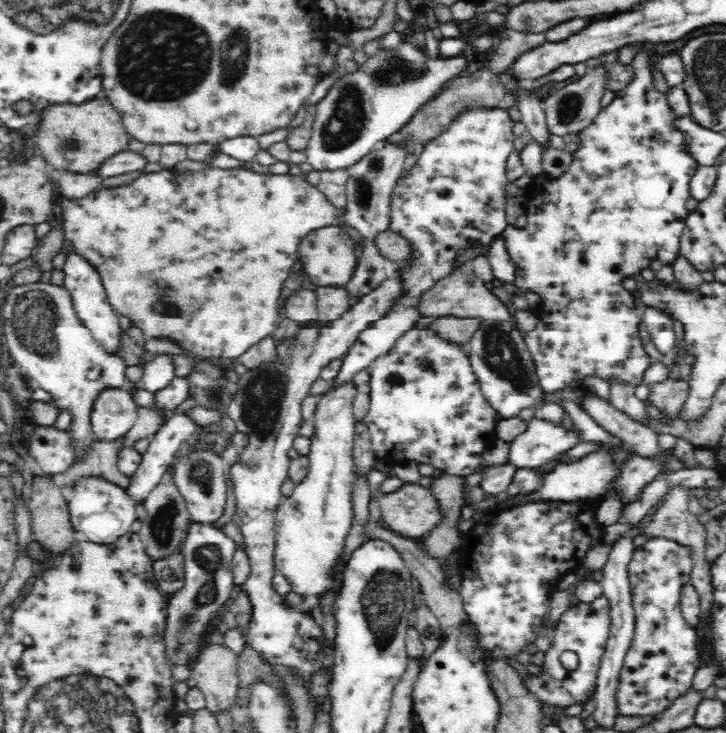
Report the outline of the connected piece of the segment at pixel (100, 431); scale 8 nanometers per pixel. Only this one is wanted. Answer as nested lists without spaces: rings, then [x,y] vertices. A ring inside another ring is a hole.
[[[104,388],[90,408],[91,433],[104,440],[124,437],[136,422],[138,408],[132,393],[121,388]]]

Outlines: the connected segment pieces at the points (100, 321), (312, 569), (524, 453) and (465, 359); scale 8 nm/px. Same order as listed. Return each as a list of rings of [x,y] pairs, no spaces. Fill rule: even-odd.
[[[68,245],[64,250],[67,257],[66,263],[62,268],[64,272],[64,287],[70,291],[74,300],[74,311],[77,311],[78,318],[84,324],[84,327],[90,330],[92,337],[104,347],[104,351],[111,354],[119,354],[119,345],[121,342],[122,330],[118,322],[118,314],[114,312],[114,308],[108,303],[100,274],[92,262]]]
[[[345,382],[340,386],[328,386],[327,390],[320,394],[316,402],[316,410],[312,418],[312,425],[316,427],[314,436],[310,438],[310,453],[308,457],[308,474],[304,480],[300,480],[294,488],[292,495],[283,498],[275,514],[275,570],[282,573],[290,582],[291,594],[298,594],[303,602],[311,602],[310,607],[304,607],[302,613],[306,617],[321,617],[326,603],[324,598],[331,594],[334,599],[344,590],[342,570],[344,570],[345,540],[353,523],[353,490],[355,487],[355,462],[353,446],[355,426],[357,419],[354,417],[353,401],[356,395],[356,387],[351,382]]]
[[[533,418],[527,430],[510,442],[508,463],[519,468],[538,468],[580,443],[577,430],[565,430],[553,422]]]
[[[429,328],[426,329],[411,329],[408,330],[403,336],[398,338],[398,341],[394,343],[388,355],[378,358],[370,368],[370,406],[368,413],[362,419],[366,427],[369,429],[371,435],[371,442],[375,454],[378,458],[383,458],[388,455],[396,455],[396,457],[402,461],[416,461],[422,464],[432,464],[437,468],[437,471],[448,470],[453,474],[468,475],[476,471],[481,467],[481,453],[486,449],[486,440],[488,436],[492,436],[495,433],[495,427],[497,422],[500,421],[501,415],[494,410],[494,407],[487,401],[487,398],[482,394],[481,386],[478,379],[474,375],[469,356],[466,354],[466,348],[460,347],[454,343],[450,343],[437,336],[436,332],[433,332]],[[422,360],[428,360],[428,366],[422,368],[420,362]]]

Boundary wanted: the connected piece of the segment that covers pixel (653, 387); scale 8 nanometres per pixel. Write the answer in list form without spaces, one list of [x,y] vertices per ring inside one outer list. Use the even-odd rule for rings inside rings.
[[[668,378],[662,382],[650,382],[646,400],[650,406],[664,410],[668,416],[678,419],[688,394],[688,383],[683,379]]]

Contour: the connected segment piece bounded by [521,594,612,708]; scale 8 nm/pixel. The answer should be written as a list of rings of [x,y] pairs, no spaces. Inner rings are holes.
[[[603,594],[590,604],[578,603],[571,606],[559,620],[552,624],[552,642],[545,652],[542,665],[543,673],[535,676],[532,674],[521,675],[522,683],[529,687],[546,707],[569,707],[575,703],[584,705],[596,688],[597,672],[607,647],[609,628],[612,624],[612,606],[609,598]],[[565,650],[572,650],[578,656],[578,666],[575,670],[567,670],[560,663],[560,655]]]

